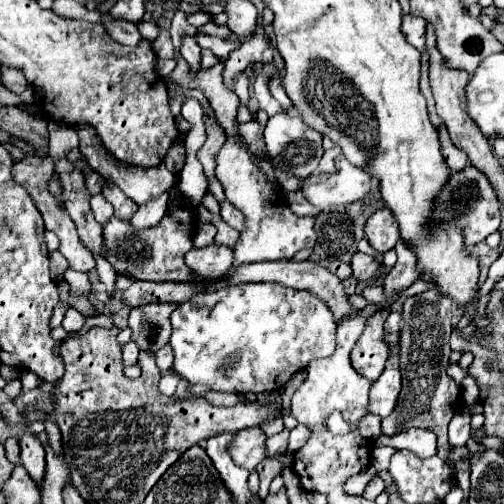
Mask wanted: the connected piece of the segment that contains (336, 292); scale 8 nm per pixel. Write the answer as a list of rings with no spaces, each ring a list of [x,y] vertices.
[[[282,259],[282,261],[262,261],[262,263],[252,263],[252,265],[240,265],[236,267],[232,273],[228,273],[228,281],[224,281],[224,285],[240,285],[240,283],[262,283],[262,281],[274,281],[274,283],[282,283],[284,287],[292,287],[292,289],[306,289],[310,293],[314,293],[316,297],[320,297],[328,309],[332,309],[332,315],[336,321],[342,321],[344,317],[358,314],[361,310],[354,309],[348,303],[348,295],[344,291],[342,281],[330,273],[324,265],[314,263],[314,261],[302,261],[296,263],[292,259]]]

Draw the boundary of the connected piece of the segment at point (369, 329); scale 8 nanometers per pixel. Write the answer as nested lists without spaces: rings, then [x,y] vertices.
[[[380,307],[364,327],[358,343],[350,353],[350,363],[358,375],[366,377],[368,381],[376,381],[384,371],[384,363],[388,359],[388,345],[382,341],[384,335],[384,321],[390,315],[388,307]]]

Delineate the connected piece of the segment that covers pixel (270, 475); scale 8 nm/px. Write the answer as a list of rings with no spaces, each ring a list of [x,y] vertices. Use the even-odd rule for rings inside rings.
[[[266,459],[264,463],[260,463],[260,465],[256,465],[256,473],[260,475],[260,491],[258,491],[258,495],[261,500],[266,499],[268,496],[268,487],[270,487],[270,481],[282,471],[284,467],[282,467],[282,463],[280,461],[276,461],[276,459]]]

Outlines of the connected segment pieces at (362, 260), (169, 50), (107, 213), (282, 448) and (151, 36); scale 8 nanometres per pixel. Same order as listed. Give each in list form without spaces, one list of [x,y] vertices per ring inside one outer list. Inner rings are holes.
[[[356,253],[356,255],[352,257],[352,263],[350,263],[350,265],[352,265],[354,277],[356,277],[358,281],[366,281],[366,279],[374,277],[374,273],[378,271],[376,259],[370,257],[370,255],[364,255],[364,253]]]
[[[162,31],[160,37],[152,43],[152,49],[154,49],[156,57],[160,57],[160,59],[174,59],[174,45],[166,31]]]
[[[94,195],[92,201],[90,201],[90,207],[94,211],[94,217],[98,223],[106,223],[108,217],[112,217],[112,205],[102,197],[102,195]]]
[[[284,429],[282,433],[266,439],[266,451],[268,451],[270,455],[286,453],[286,447],[288,447],[288,429]]]
[[[142,21],[142,23],[138,25],[138,29],[140,29],[140,35],[142,35],[144,39],[148,39],[148,41],[154,41],[154,39],[158,37],[158,33],[160,33],[160,29],[158,29],[156,23],[146,23],[146,21]]]

